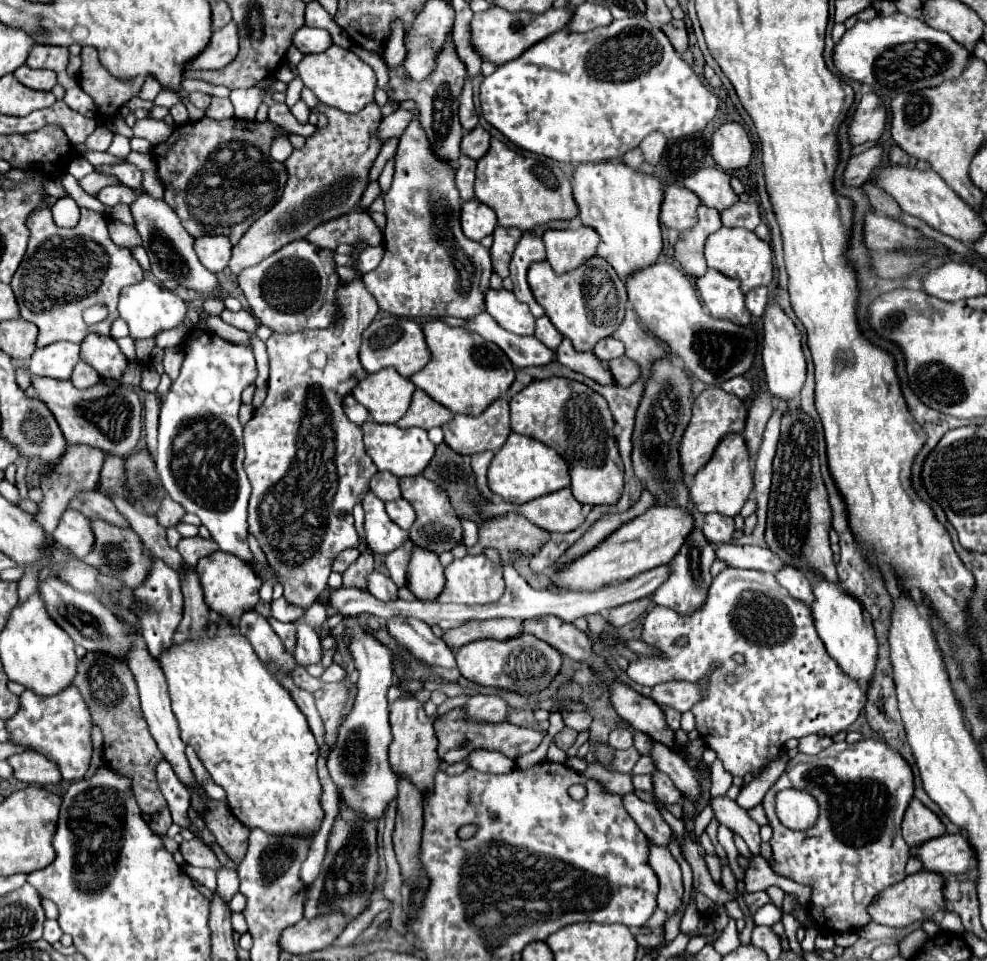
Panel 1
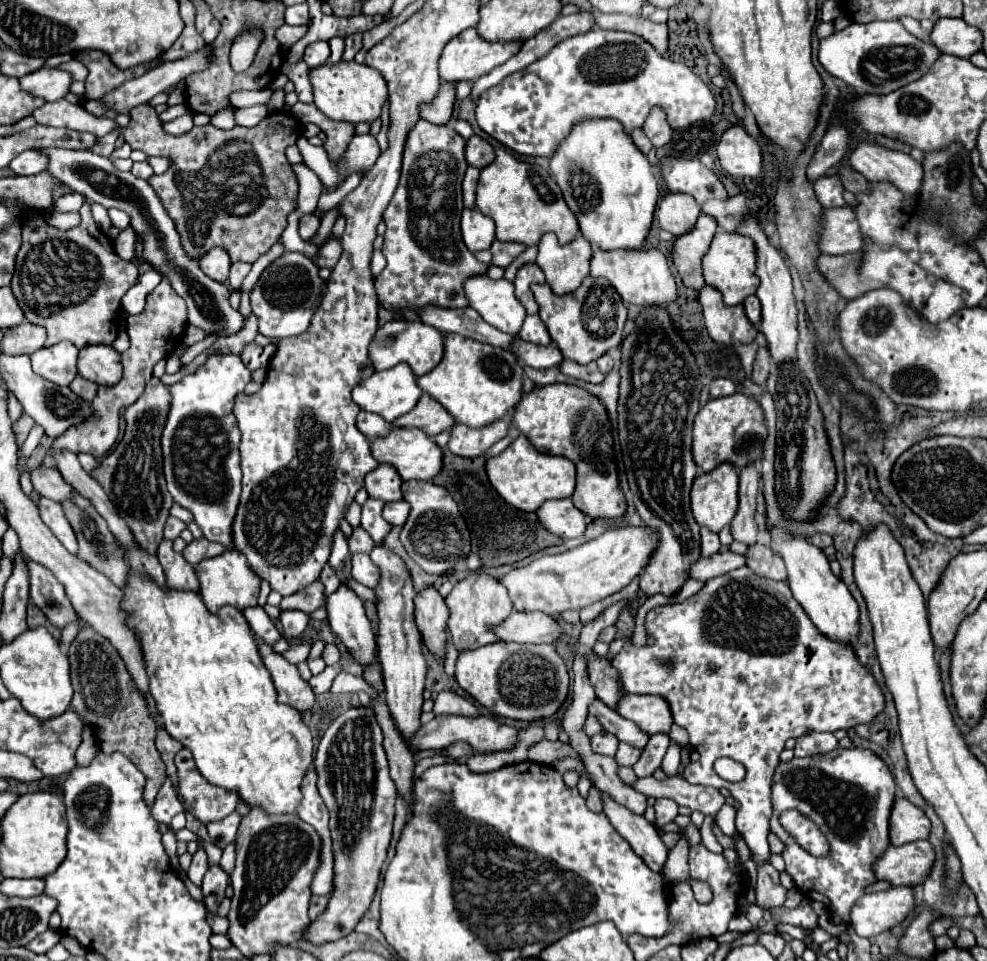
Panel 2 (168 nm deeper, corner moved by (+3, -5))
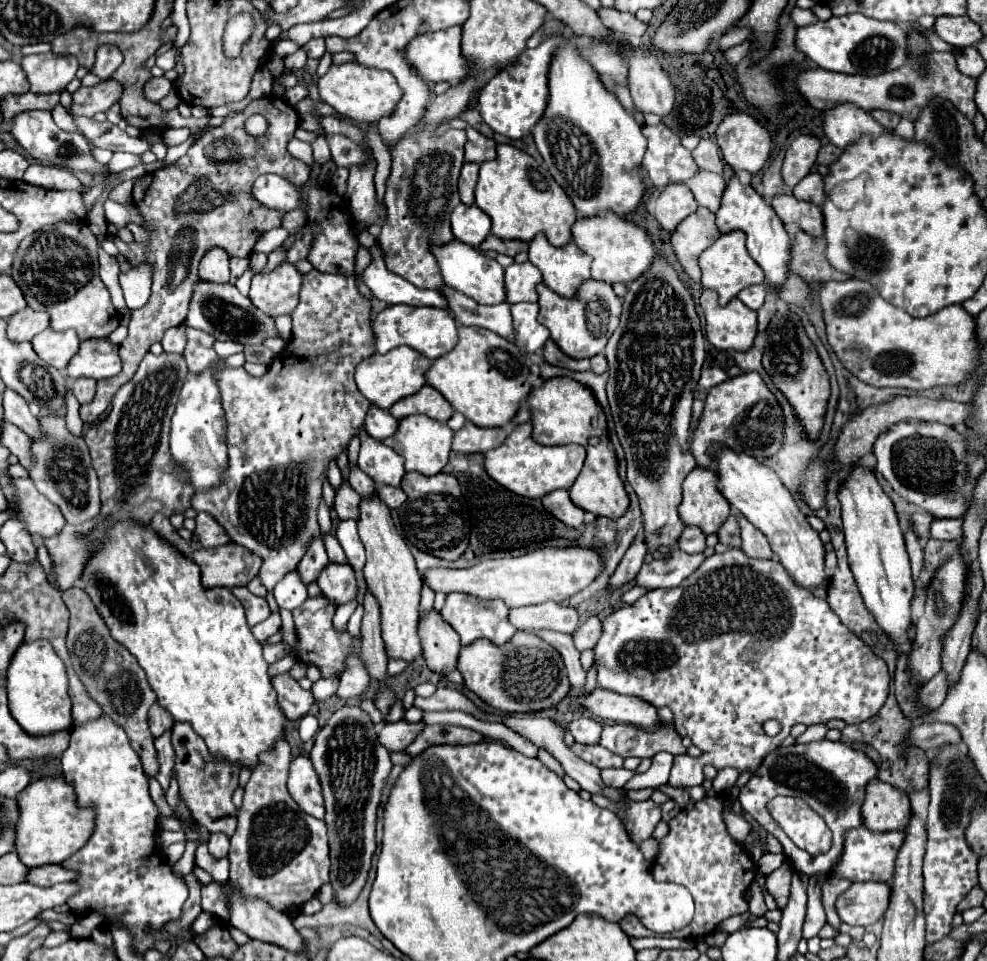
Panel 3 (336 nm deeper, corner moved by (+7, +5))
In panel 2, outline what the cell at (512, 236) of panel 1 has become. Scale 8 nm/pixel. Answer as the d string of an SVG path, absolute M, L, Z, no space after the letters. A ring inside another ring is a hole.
M496 242L490 246L490 252L492 252L492 264L494 266L502 266L502 268L508 268L512 264L512 260L522 254L526 250L526 246L522 244L516 244L516 242Z

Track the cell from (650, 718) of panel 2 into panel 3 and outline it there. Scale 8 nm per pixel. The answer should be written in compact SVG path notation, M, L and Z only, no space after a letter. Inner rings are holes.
M596 688L582 704L594 712L594 716L604 720L626 722L640 728L658 726L662 722L658 710L652 704L646 704L646 700L638 700L636 696L618 696L618 692L606 688Z

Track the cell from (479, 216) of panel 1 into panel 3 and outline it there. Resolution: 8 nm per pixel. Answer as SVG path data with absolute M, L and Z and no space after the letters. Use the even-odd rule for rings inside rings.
M458 204L452 212L452 232L456 240L464 240L464 244L478 248L490 234L490 218L476 204Z

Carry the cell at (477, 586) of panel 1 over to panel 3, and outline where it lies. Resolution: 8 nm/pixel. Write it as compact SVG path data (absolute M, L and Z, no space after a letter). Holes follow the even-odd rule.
M454 592L454 594L446 596L446 602L444 602L444 608L440 614L460 634L462 646L466 646L478 638L488 638L494 644L504 644L516 632L516 628L508 622L508 606L502 604L502 600L474 600L474 596Z

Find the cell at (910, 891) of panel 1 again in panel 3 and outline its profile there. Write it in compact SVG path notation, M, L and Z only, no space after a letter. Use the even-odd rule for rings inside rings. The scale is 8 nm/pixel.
M856 882L836 900L836 910L842 922L850 926L870 926L886 914L886 904L890 904L890 886L882 882Z

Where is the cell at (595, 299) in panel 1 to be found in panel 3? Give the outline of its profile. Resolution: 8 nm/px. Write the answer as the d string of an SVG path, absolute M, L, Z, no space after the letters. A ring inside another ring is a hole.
M586 280L574 298L562 298L556 292L550 292L544 284L538 284L540 294L540 322L550 330L552 340L560 346L560 350L572 358L592 358L600 354L618 326L622 302L614 294L612 286L598 280Z

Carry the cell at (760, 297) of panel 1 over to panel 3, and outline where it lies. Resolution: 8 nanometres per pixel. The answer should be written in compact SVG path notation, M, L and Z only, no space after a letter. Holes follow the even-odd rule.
M758 284L758 286L748 286L748 288L744 288L744 290L738 294L738 298L740 298L748 308L758 310L758 308L764 304L766 294L768 294L768 288L766 288L764 284Z

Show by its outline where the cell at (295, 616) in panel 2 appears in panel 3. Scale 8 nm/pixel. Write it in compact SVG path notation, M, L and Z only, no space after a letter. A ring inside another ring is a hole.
M290 572L288 576L284 576L272 592L278 602L278 608L286 608L286 610L298 608L308 598L306 586L300 582L300 576L296 572Z

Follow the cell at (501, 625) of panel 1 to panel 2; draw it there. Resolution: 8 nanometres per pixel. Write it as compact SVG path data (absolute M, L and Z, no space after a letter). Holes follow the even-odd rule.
M516 610L498 626L498 638L522 644L556 644L562 638L562 626L546 614L518 614Z

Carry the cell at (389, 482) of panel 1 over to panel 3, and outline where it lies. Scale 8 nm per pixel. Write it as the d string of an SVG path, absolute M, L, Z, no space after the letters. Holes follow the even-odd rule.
M364 427L360 429L360 456L358 466L362 472L366 472L378 486L400 486L400 480L404 476L404 460L398 456L392 448L386 448L386 444L370 438Z

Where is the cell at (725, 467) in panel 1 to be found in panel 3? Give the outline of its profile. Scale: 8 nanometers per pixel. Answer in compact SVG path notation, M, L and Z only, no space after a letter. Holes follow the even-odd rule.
M694 468L684 480L684 498L678 508L688 526L700 526L704 534L718 532L730 514L730 502L714 484L714 470Z

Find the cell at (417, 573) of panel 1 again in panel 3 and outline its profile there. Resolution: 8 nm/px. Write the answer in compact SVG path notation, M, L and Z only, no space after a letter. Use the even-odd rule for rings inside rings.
M434 608L420 612L418 622L418 634L422 640L422 656L426 658L426 664L432 672L448 674L456 668L458 652L462 648L458 634L454 628L442 620L442 614Z

